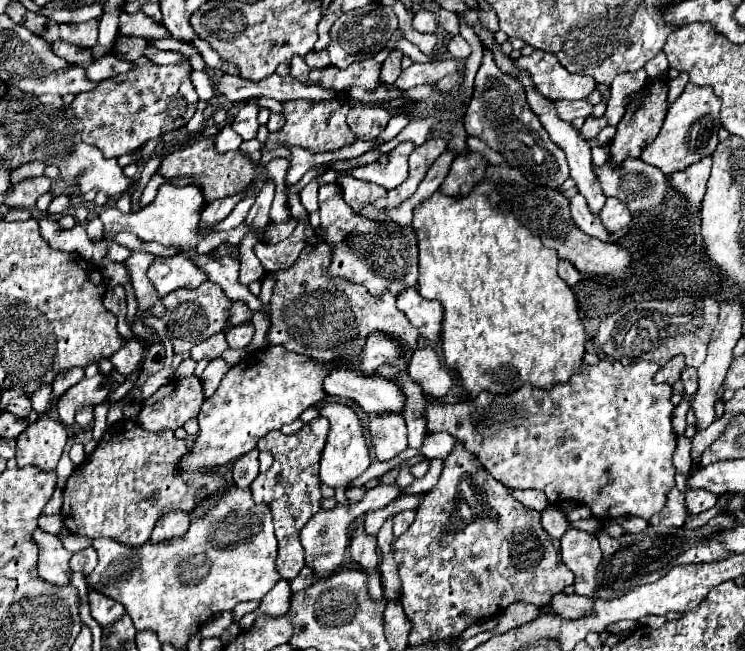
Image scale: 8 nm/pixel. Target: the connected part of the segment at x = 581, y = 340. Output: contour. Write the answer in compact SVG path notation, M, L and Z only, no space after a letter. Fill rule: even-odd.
M479 182L471 194L463 198L447 196L443 192L435 192L431 198L423 200L415 212L413 212L413 224L417 234L417 246L419 248L419 275L417 288L423 298L439 300L443 304L443 330L441 330L441 340L443 340L443 358L449 368L455 368L461 374L463 388L469 392L471 398L475 398L479 392L493 392L493 394L509 394L517 388L521 388L525 382L549 390L557 382L567 382L579 368L583 366L583 352L585 352L585 332L583 332L583 322L577 312L577 302L573 290L557 276L557 252L549 250L543 246L539 236L531 234L511 212L507 212L505 204L499 204L499 192L491 188L487 182Z

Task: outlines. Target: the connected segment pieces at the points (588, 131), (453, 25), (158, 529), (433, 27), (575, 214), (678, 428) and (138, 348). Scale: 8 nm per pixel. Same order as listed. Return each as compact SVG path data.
M601 116L601 118L587 118L587 122L581 128L581 136L585 140L593 140L605 126L607 126L607 118L605 116Z
M439 10L437 12L439 14L439 24L451 34L451 36L455 36L455 34L459 34L459 18L453 14L453 12L449 12L449 10Z
M167 512L161 516L155 524L155 530L151 534L153 542L165 542L171 538L179 538L189 530L191 516L189 512Z
M419 10L415 12L415 18L413 18L413 28L417 32L425 32L425 34L435 34L439 24L435 20L435 14L429 12L429 10Z
M577 194L577 196L571 198L571 218L573 218L575 224L577 224L583 232L587 232L589 236L599 238L599 240L603 240L603 242L609 242L609 240L611 240L611 232L607 232L607 230L603 228L599 216L595 216L595 214L589 210L589 206L587 206L587 202L583 200L581 194Z
M681 400L681 404L675 408L673 412L673 428L677 434L685 434L685 414L689 410L689 402L687 400Z
M125 338L125 340L127 344L119 352L115 352L115 356L111 356L111 362L119 370L119 374L129 376L141 364L141 356L145 350L137 340L133 338Z

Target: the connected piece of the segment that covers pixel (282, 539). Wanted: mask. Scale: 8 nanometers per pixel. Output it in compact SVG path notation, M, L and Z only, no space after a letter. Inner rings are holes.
M317 416L315 420L303 424L301 430L295 434L285 436L283 432L275 430L263 436L257 444L259 450L269 450L275 458L273 466L259 474L255 482L251 484L253 500L265 502L271 506L273 524L275 524L275 536L279 540L279 556L277 556L277 570L285 580L291 580L299 574L299 570L305 566L303 546L299 544L299 532L307 520L321 510L321 490L319 490L319 456L325 448L329 422L323 416Z

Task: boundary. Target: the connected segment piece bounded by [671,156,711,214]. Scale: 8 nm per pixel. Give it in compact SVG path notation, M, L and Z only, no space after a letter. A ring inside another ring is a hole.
M705 156L705 160L691 164L691 168L671 174L671 186L687 198L689 214L695 214L701 206L701 200L705 196L705 184L709 180L709 172L711 172L711 156Z

